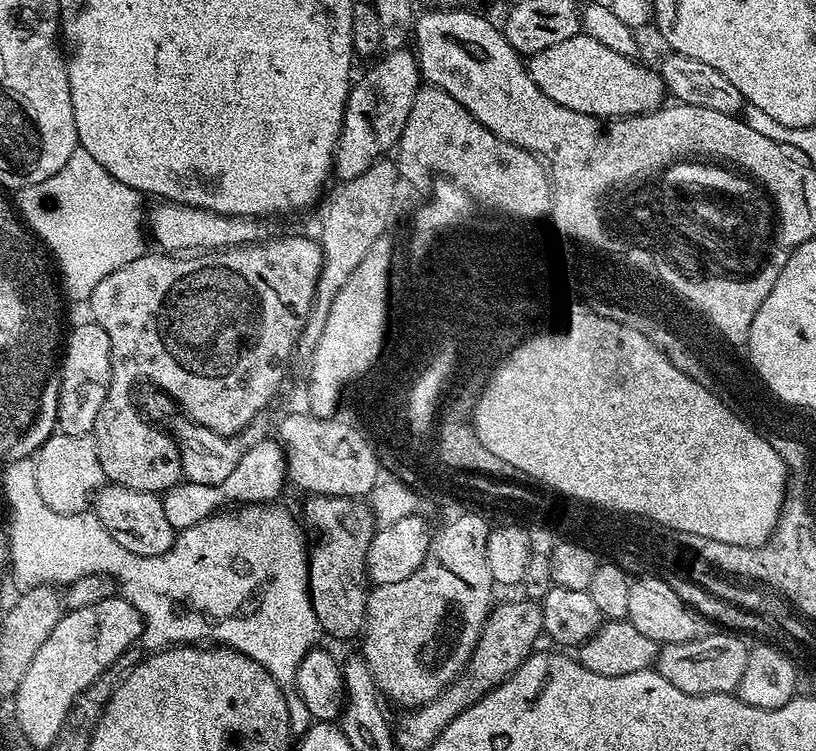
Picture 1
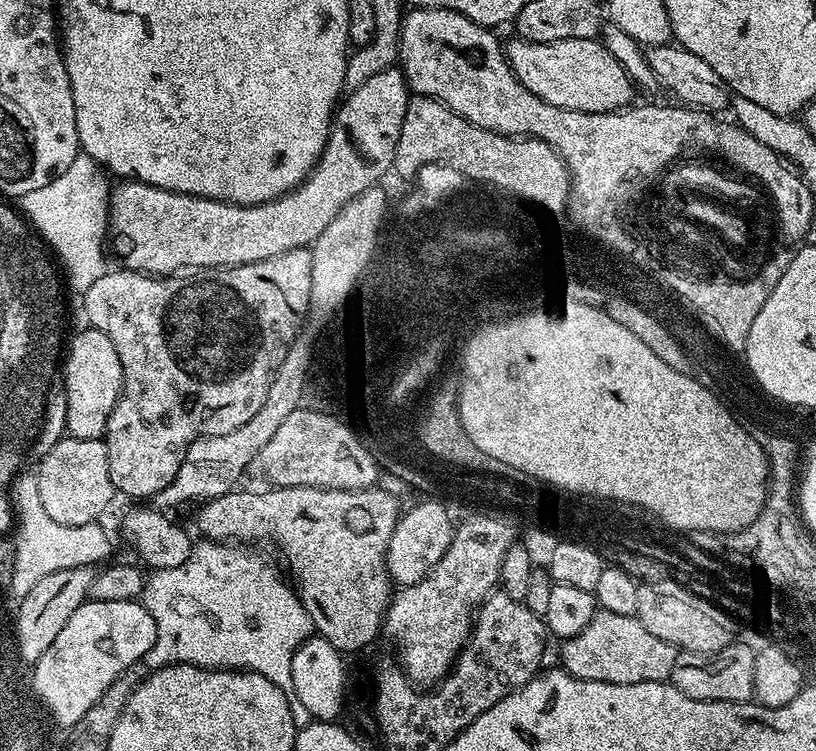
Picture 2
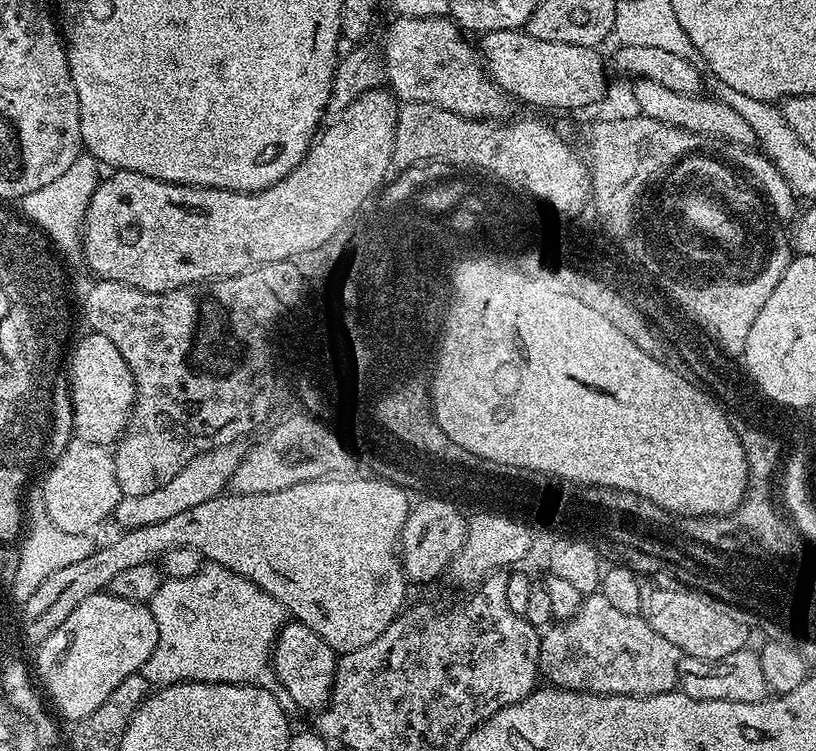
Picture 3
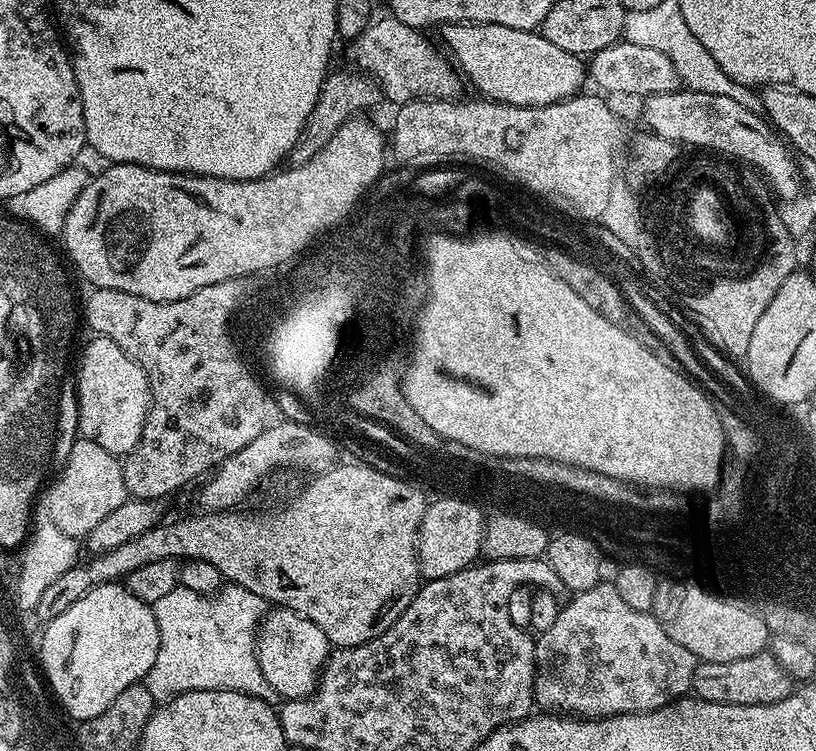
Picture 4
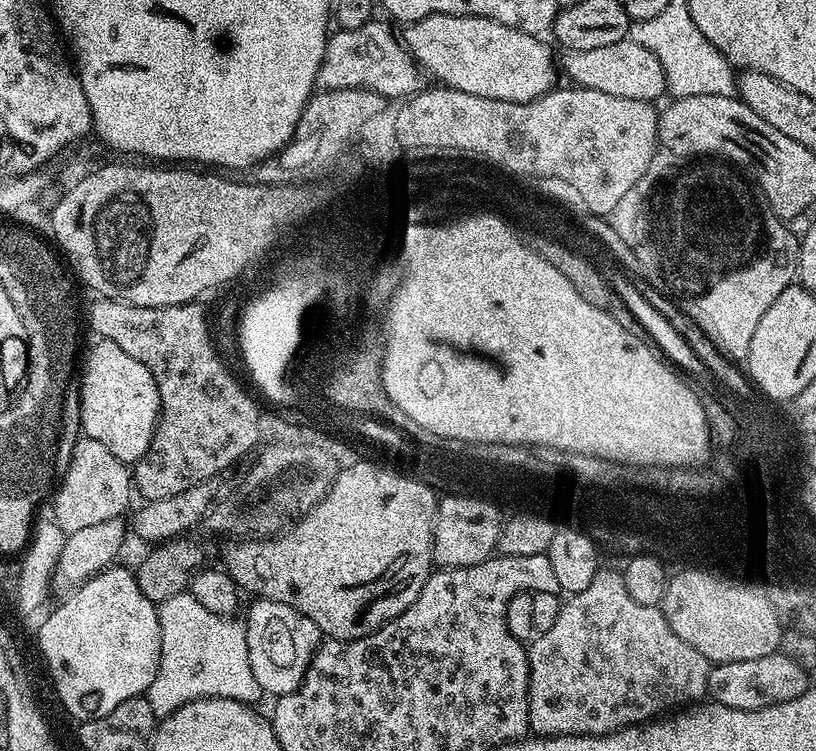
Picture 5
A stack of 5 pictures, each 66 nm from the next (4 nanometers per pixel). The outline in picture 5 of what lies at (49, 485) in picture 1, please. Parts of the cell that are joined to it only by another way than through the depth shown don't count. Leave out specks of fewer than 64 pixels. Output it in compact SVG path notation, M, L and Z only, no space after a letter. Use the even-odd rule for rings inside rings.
M81 435L74 446L70 466L55 489L55 496L51 515L56 525L67 534L98 522L106 522L106 518L123 517L128 503L134 497L134 476L129 465L114 458L114 454L110 454L102 442L94 442L94 438Z

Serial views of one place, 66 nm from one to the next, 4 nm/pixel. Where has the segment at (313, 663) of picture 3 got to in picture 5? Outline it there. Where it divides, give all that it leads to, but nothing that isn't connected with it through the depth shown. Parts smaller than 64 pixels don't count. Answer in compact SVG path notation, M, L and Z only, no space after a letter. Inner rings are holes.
M259 598L251 602L244 624L250 670L254 670L254 678L258 678L261 693L268 695L269 692L272 698L279 698L298 690L316 649L322 643L322 634L306 614L298 614L298 610L282 602Z

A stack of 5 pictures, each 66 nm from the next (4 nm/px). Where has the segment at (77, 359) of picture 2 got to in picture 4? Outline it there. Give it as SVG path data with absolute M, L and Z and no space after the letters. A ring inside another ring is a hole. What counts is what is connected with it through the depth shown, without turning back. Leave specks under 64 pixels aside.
M93 335L92 341L78 356L76 373L76 401L80 415L79 435L90 442L98 442L102 450L110 450L118 458L129 456L138 444L148 416L152 395L142 366L127 356L110 338Z

